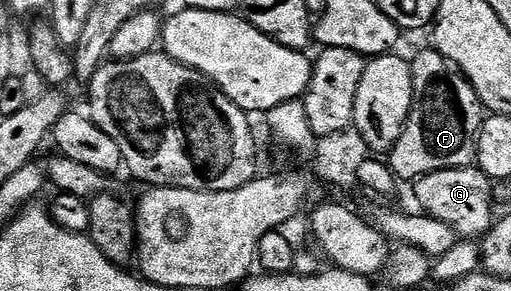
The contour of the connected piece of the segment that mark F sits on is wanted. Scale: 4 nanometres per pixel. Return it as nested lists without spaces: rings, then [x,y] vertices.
[[[436,49],[421,51],[412,56],[413,69],[413,107],[409,111],[409,120],[405,123],[405,131],[399,141],[388,152],[387,162],[392,167],[398,180],[416,181],[427,173],[435,173],[443,169],[474,166],[477,158],[477,134],[481,132],[483,108],[481,98],[469,84],[469,79],[447,57],[443,57]]]

